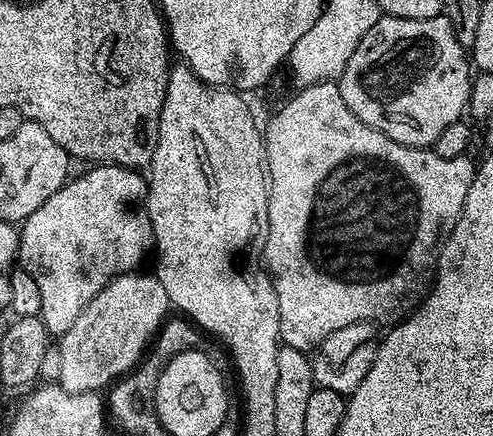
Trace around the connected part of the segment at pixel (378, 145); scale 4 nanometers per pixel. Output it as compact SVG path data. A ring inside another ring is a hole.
M320 81L298 88L296 92L297 94L270 119L269 126L266 124L263 129L269 182L269 234L265 240L263 264L273 281L279 303L279 331L282 342L302 351L313 351L323 344L327 335L335 335L335 331L351 327L351 323L372 321L378 326L389 327L408 317L424 301L437 272L441 247L451 235L457 220L461 218L467 191L471 191L475 165L474 162L469 162L468 156L443 159L443 155L436 153L432 147L416 149L404 145L383 135L383 131L363 123L363 119L359 119L359 115L355 115L355 111L351 111L351 107L343 103L341 87L337 81Z

